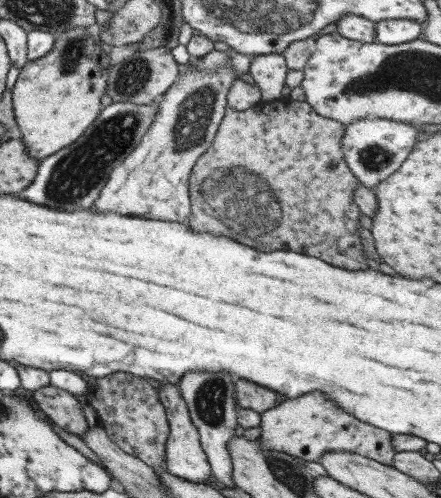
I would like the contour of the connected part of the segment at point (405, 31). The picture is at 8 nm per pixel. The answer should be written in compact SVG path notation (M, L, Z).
M385 19L374 22L375 42L383 45L398 45L416 39L420 23L410 19Z

